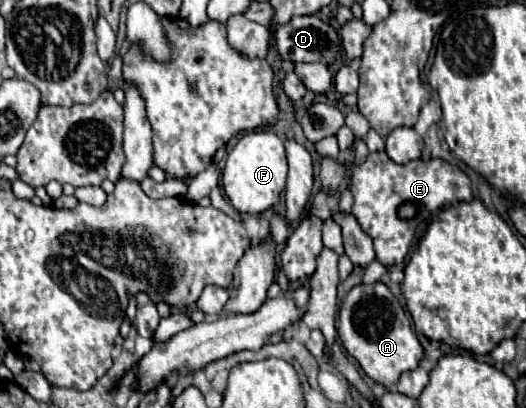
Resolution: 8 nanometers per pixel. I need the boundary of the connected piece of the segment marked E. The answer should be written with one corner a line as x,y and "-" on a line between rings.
383,151
371,153
363,165
353,167
349,187
355,197
351,213
357,217
363,231
371,235
377,259
383,265
403,263
413,243
419,215
431,215
447,203
475,199
471,181
459,167
443,159
415,159
407,165
397,165
391,163

